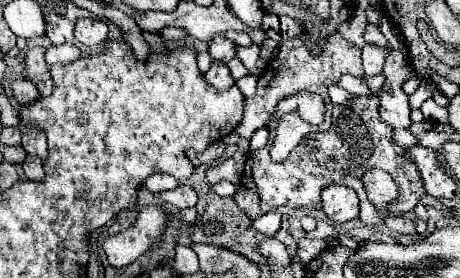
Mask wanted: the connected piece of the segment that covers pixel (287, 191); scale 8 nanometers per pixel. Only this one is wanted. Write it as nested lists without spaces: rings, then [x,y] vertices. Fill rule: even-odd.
[[[299,92],[293,96],[287,96],[279,102],[273,116],[267,124],[270,132],[269,142],[262,149],[253,150],[245,162],[245,170],[241,176],[241,186],[253,188],[261,202],[269,206],[289,206],[289,208],[321,208],[319,194],[329,184],[343,184],[347,188],[353,188],[359,196],[359,218],[365,224],[383,224],[383,214],[369,202],[365,188],[363,188],[363,174],[371,168],[381,168],[393,176],[393,180],[399,186],[399,196],[395,202],[387,204],[387,210],[395,216],[403,216],[411,212],[419,198],[425,196],[421,176],[417,172],[417,166],[405,158],[405,148],[401,148],[393,140],[393,130],[387,126],[379,116],[379,100],[377,98],[363,98],[357,96],[349,104],[335,106],[333,110],[333,124],[323,134],[313,134],[315,140],[319,140],[319,148],[313,148],[307,144],[307,138],[301,140],[301,144],[283,160],[273,162],[269,151],[275,137],[275,130],[281,115],[295,112],[309,124],[321,124],[325,114],[325,104],[319,94]]]

